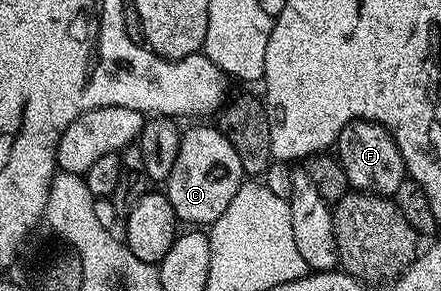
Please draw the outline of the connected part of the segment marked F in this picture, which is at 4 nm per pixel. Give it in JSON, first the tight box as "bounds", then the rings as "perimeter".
{"bounds":[336,121,407,198],"perimeter":[[[350,121],[338,132],[336,156],[344,167],[350,189],[364,193],[377,193],[380,197],[393,198],[402,181],[407,180],[406,164],[396,147],[392,135],[375,121]]]}

